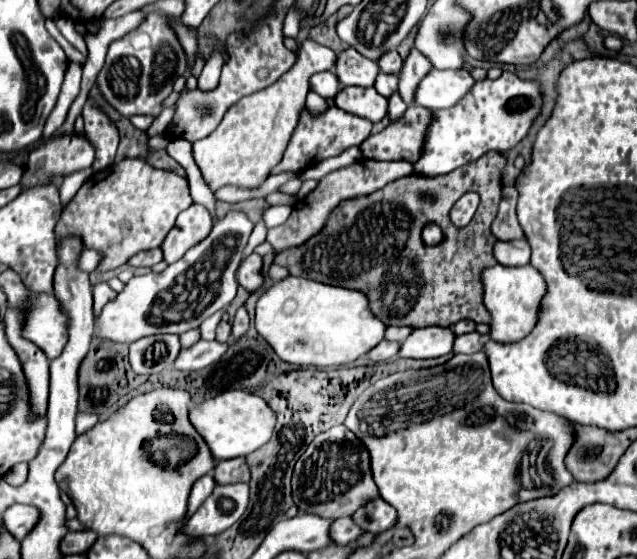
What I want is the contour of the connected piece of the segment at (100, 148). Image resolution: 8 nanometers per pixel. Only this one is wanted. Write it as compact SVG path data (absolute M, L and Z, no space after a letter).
M87 102L83 108L83 120L85 120L85 138L95 148L95 162L93 172L101 172L113 164L115 150L119 144L119 132L115 124L109 122L109 118L99 112L99 108L93 102Z

